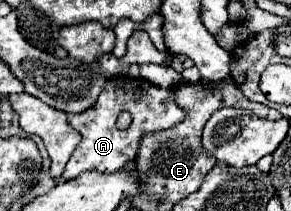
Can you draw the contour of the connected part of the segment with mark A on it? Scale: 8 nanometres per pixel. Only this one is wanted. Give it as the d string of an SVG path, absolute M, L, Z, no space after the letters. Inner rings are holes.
M111 77L111 79L107 79L107 83L101 89L93 107L89 107L85 113L69 113L67 115L69 125L77 133L81 133L83 141L71 155L71 159L63 171L63 179L75 179L85 171L101 171L101 173L119 171L125 167L127 161L135 161L143 135L173 129L183 119L185 119L185 111L181 107L177 107L173 89L155 87L145 79ZM121 111L129 111L133 117L133 123L127 131L119 131L115 127L117 115Z

